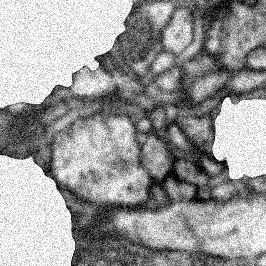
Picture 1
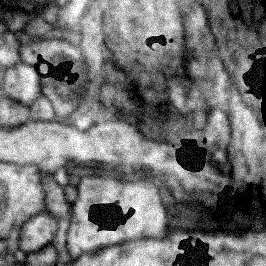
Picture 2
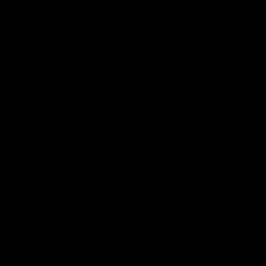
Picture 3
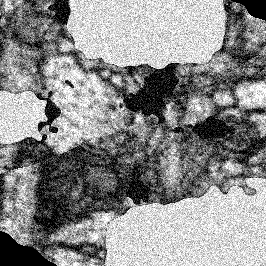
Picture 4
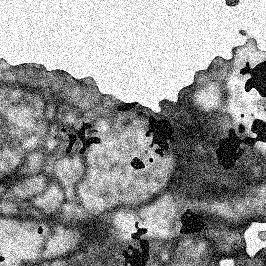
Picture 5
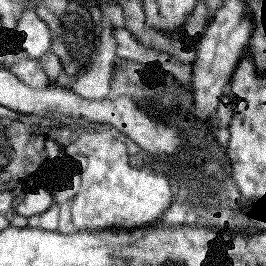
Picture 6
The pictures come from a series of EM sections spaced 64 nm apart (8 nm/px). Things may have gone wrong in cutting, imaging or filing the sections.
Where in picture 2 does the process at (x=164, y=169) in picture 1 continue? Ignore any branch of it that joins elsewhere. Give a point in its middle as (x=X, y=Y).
(x=54, y=193)

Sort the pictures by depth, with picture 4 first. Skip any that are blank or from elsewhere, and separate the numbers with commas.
4, 5, 1, 6, 2

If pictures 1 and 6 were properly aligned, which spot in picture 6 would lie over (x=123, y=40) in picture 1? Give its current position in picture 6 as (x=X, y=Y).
(x=87, y=35)

